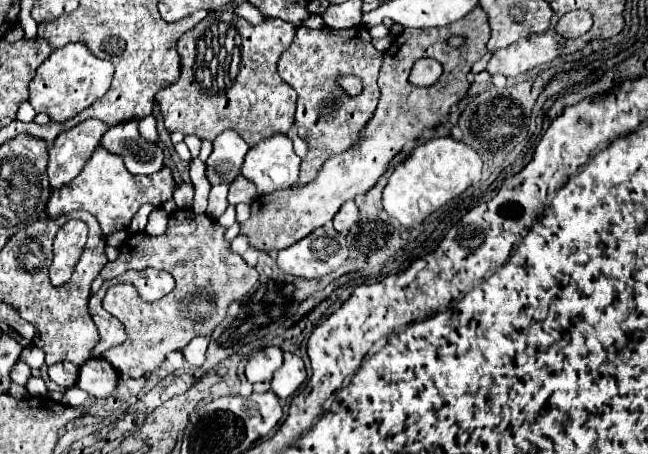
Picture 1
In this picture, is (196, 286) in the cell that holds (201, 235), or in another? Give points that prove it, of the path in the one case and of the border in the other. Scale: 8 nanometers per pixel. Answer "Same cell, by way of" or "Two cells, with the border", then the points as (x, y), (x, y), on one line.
Same cell, by way of (202, 262)

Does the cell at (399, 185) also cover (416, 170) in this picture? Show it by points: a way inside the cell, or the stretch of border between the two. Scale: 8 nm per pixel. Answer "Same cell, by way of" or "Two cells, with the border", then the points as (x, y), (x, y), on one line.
Same cell, by way of (409, 180)

